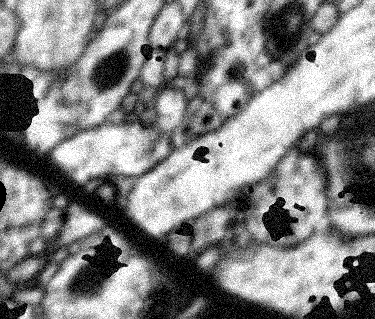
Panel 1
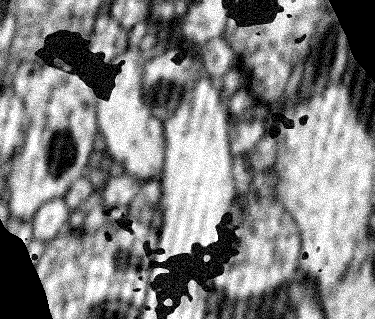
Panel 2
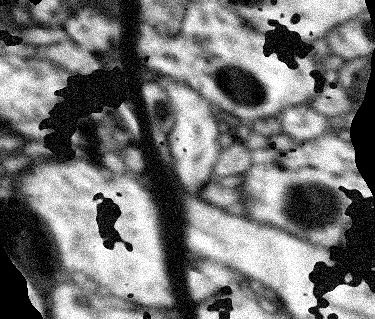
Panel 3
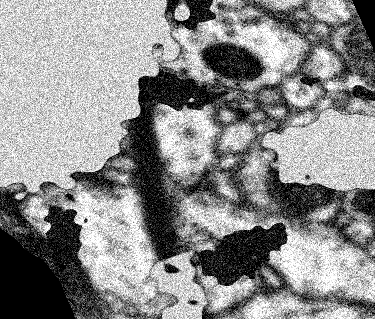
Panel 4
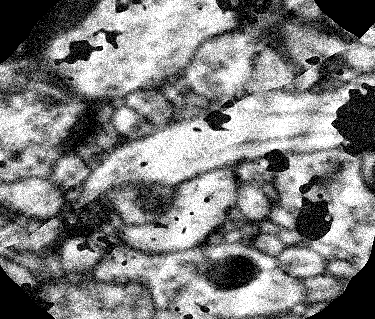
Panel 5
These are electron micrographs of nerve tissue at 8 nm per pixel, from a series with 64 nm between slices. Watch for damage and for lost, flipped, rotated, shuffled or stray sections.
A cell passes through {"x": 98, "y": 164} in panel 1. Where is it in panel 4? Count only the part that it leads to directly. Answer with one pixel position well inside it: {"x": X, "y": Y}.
{"x": 182, "y": 126}

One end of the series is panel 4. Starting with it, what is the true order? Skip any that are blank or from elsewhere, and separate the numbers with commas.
4, 3, 5, 2, 1

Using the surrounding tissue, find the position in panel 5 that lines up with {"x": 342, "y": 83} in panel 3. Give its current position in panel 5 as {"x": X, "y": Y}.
{"x": 312, "y": 308}

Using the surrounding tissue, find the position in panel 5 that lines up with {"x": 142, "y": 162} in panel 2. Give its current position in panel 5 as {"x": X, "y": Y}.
{"x": 218, "y": 193}

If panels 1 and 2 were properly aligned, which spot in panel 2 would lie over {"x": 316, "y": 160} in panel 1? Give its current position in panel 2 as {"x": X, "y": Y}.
{"x": 233, "y": 295}

